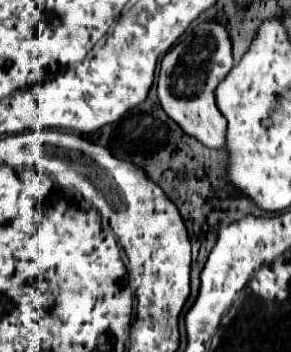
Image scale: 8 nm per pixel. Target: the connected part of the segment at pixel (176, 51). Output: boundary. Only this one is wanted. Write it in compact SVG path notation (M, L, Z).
M216 21L194 23L180 41L164 55L158 75L158 97L168 113L188 135L210 149L224 147L226 121L216 107L214 89L232 69L232 41L228 31Z

